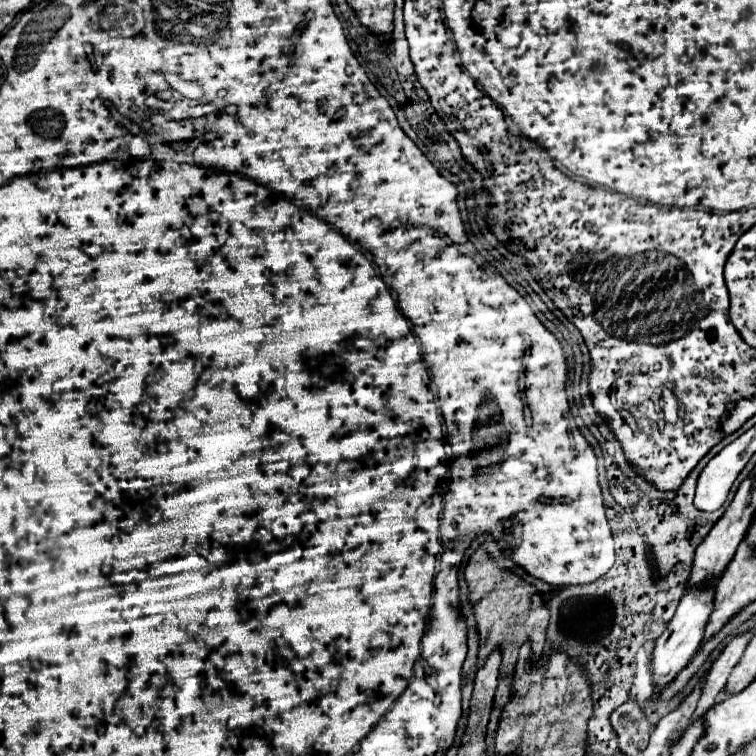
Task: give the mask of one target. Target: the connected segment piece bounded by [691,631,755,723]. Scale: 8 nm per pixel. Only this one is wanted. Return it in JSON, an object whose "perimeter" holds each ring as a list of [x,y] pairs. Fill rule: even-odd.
{"perimeter":[[[749,631],[749,633],[743,633],[739,637],[733,637],[731,643],[721,653],[721,657],[711,665],[711,669],[709,669],[709,673],[707,673],[703,685],[701,685],[701,697],[699,697],[695,715],[691,717],[691,723],[695,723],[699,717],[703,717],[715,705],[717,695],[723,691],[731,669],[735,667],[735,663],[743,655],[743,651],[745,651],[745,647],[747,647],[747,643],[749,643],[749,639],[751,639],[753,633],[755,631]]]}

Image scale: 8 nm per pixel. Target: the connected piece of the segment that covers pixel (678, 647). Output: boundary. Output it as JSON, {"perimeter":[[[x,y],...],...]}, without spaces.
{"perimeter":[[[713,585],[711,587],[703,587],[703,589],[687,589],[687,593],[683,595],[673,619],[667,623],[663,635],[655,641],[655,649],[653,649],[653,669],[651,669],[651,681],[655,685],[653,689],[653,699],[659,699],[659,693],[683,671],[683,667],[689,663],[691,655],[695,655],[701,639],[703,639],[703,631],[707,625],[707,619],[713,611]]]}

